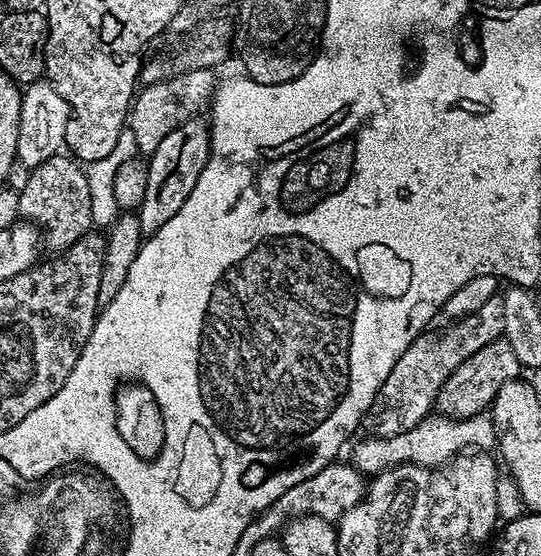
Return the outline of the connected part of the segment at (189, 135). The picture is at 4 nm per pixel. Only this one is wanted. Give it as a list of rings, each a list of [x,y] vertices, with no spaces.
[[[194,118],[183,122],[159,146],[155,146],[147,163],[147,194],[143,194],[143,202],[136,213],[141,223],[143,237],[153,236],[159,226],[165,225],[175,214],[179,214],[179,206],[187,202],[191,190],[195,190],[195,182],[199,182],[199,174],[203,174],[203,166],[207,166],[209,157],[209,126],[204,119]]]

